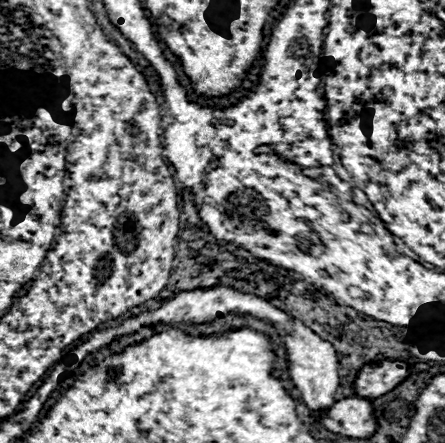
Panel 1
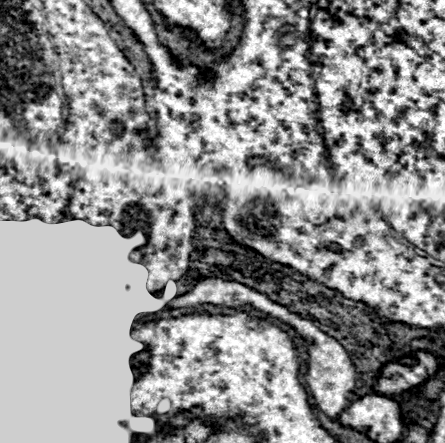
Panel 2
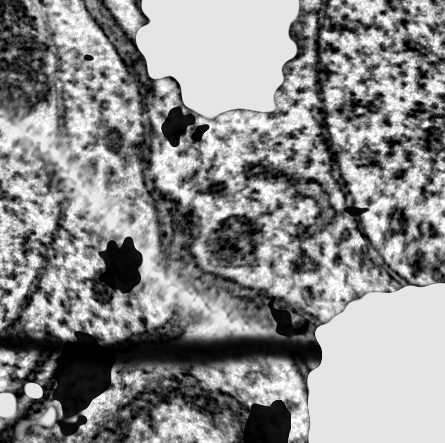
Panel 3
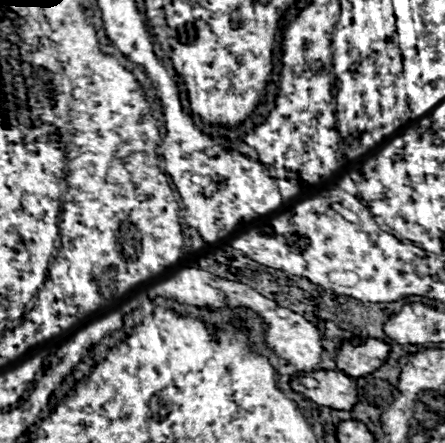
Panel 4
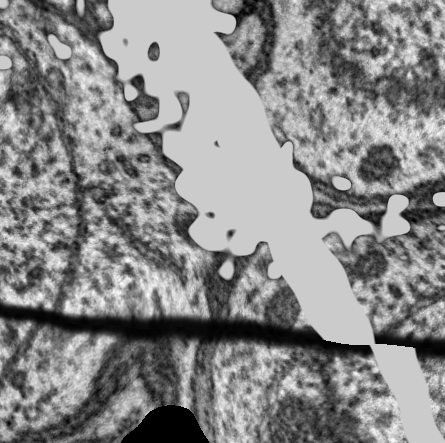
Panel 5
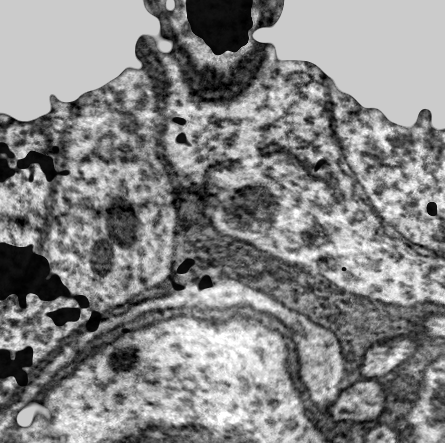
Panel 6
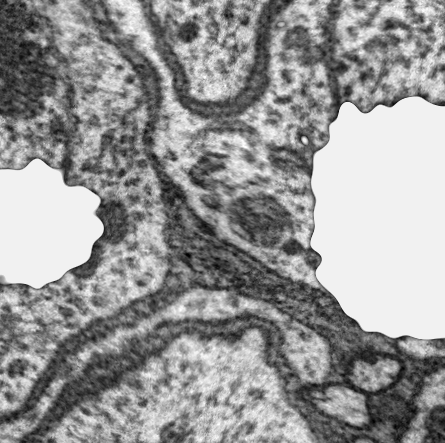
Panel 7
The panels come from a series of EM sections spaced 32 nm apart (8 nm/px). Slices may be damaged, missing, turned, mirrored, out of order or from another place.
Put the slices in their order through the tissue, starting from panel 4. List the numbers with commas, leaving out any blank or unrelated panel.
4, 7, 1, 6, 3, 2, 5

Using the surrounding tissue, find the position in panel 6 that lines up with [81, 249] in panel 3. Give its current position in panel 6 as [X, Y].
[78, 217]

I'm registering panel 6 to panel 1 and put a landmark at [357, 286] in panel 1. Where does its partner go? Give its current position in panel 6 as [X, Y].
[351, 270]

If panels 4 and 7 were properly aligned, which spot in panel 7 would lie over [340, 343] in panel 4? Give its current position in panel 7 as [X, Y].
[348, 357]

